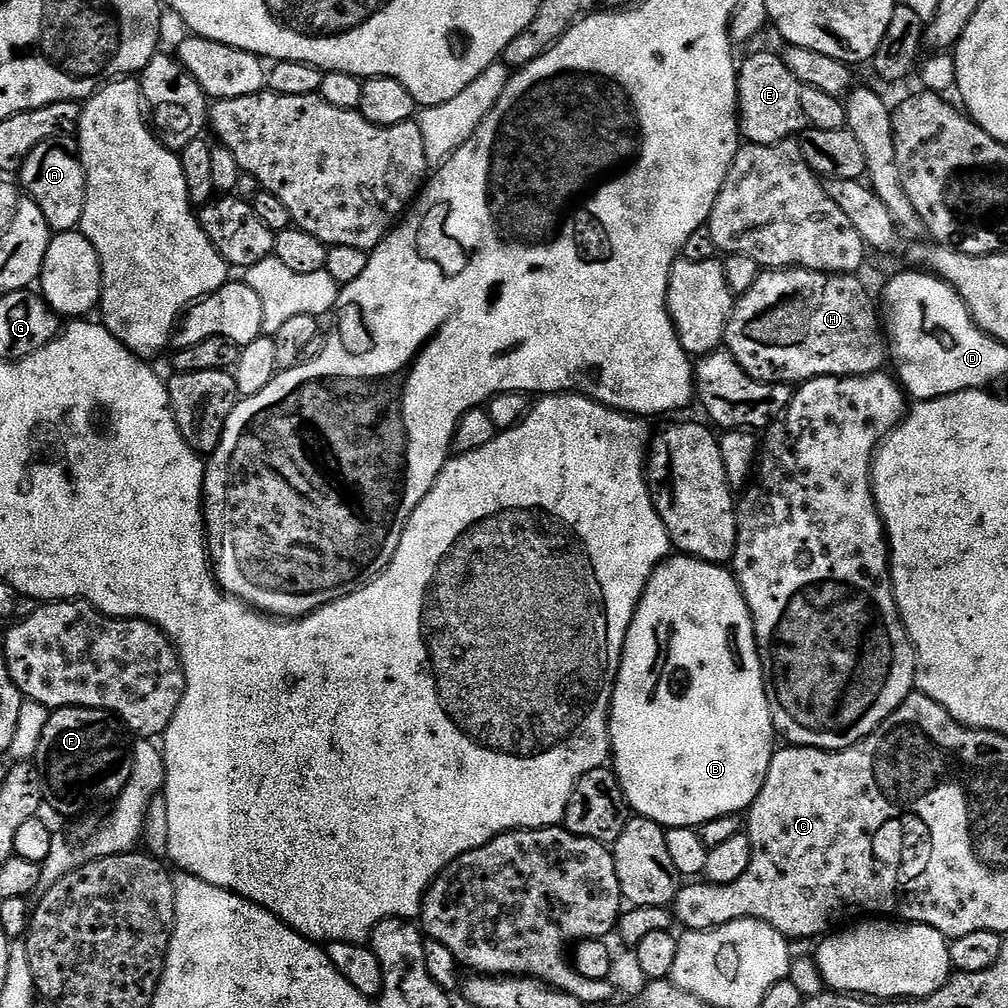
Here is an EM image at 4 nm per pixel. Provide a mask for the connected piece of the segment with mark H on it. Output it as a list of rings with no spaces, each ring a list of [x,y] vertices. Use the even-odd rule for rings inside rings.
[[[773,268],[761,271],[760,277],[754,282],[754,286],[745,296],[739,297],[732,305],[732,317],[728,320],[728,329],[724,331],[724,344],[727,351],[731,352],[734,359],[742,366],[747,376],[752,376],[766,384],[786,384],[799,386],[806,380],[813,380],[819,376],[868,376],[872,372],[881,371],[885,367],[890,356],[890,349],[886,343],[886,332],[882,327],[878,308],[872,305],[864,284],[852,274],[833,274],[830,272],[815,272],[805,268]]]

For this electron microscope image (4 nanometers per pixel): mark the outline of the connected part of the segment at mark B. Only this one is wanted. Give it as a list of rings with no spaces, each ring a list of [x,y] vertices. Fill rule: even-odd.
[[[683,554],[669,555],[652,572],[640,604],[632,615],[632,625],[624,639],[624,653],[620,659],[620,669],[616,672],[616,687],[612,689],[612,707],[608,714],[610,764],[622,786],[624,797],[628,799],[629,809],[637,816],[645,816],[663,824],[665,829],[699,829],[701,824],[714,818],[747,813],[754,798],[758,798],[758,790],[762,790],[762,782],[766,782],[774,751],[772,739],[777,739],[777,736],[776,728],[772,725],[768,695],[764,689],[764,667],[758,654],[754,622],[740,583],[723,564],[711,564]]]

